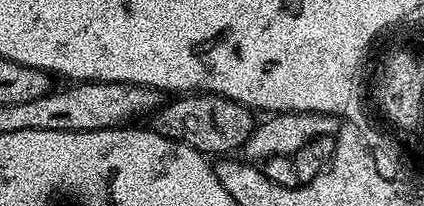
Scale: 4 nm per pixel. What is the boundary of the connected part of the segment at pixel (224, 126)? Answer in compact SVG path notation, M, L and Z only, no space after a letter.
M188 93L173 99L176 99L173 103L165 102L152 112L151 130L167 139L190 145L209 157L228 157L239 152L258 122L253 108L230 101L224 95Z

